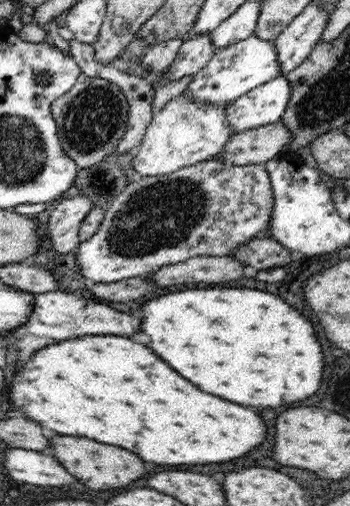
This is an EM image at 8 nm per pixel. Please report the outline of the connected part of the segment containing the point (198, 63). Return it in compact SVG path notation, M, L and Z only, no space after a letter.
M201 35L193 39L184 39L175 56L174 63L165 73L151 82L153 88L162 87L169 82L181 80L187 76L195 76L207 63L213 54L217 51L211 42L212 35Z

